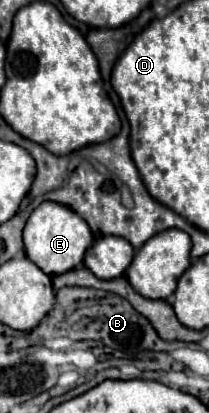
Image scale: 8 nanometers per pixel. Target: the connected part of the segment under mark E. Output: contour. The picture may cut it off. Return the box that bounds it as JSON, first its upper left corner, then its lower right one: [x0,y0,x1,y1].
[23,201,93,275]

